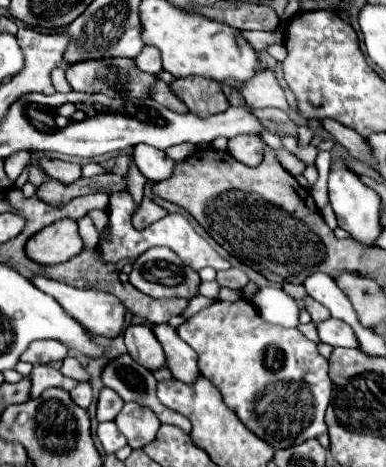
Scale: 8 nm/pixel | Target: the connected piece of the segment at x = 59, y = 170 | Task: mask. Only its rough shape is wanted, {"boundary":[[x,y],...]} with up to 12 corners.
{"boundary":[[39,157],[51,179],[73,183],[81,177],[79,163]]}

